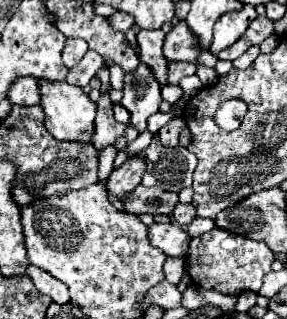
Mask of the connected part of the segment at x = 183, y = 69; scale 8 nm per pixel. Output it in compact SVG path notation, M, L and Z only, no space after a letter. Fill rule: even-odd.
M169 62L169 84L179 84L183 76L195 74L195 64L191 62Z

